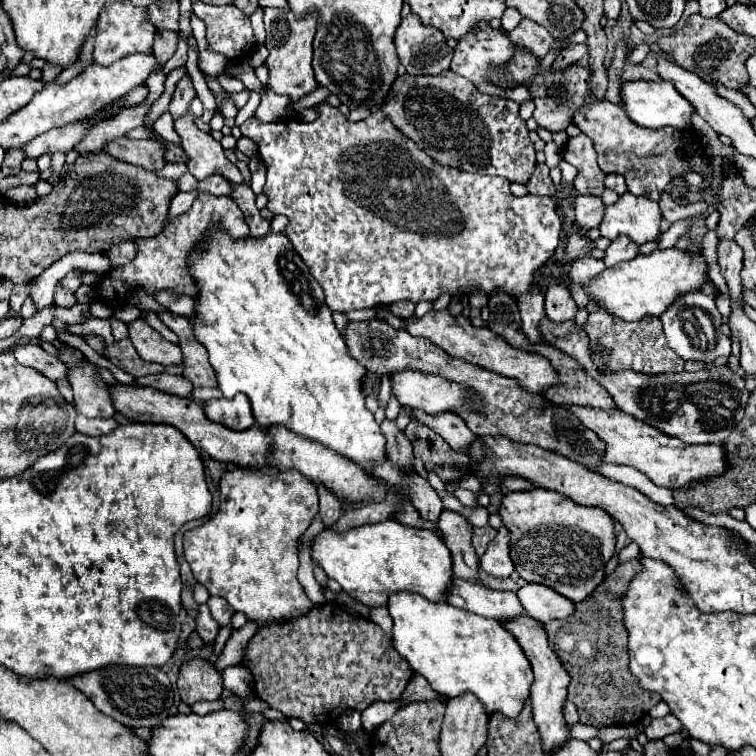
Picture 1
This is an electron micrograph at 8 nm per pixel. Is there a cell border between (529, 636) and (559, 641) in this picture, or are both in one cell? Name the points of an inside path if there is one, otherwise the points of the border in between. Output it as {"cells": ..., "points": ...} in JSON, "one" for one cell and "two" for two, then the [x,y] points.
{"cells":"two","points":[[542,625],[546,630],[549,646],[558,656],[558,659],[560,659],[570,676],[571,681],[568,687],[567,700]]}

